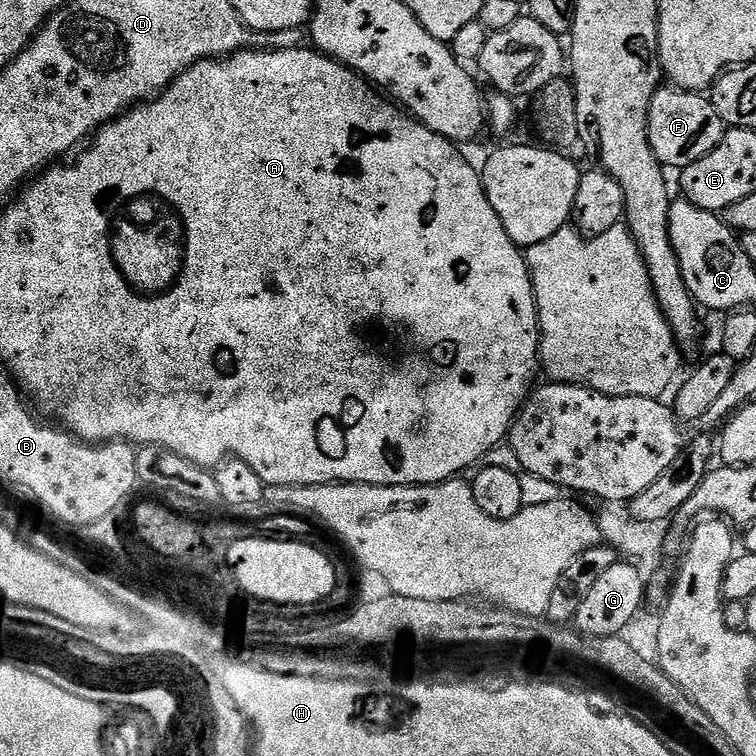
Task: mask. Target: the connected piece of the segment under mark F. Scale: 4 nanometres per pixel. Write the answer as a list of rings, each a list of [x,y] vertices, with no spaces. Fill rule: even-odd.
[[[661,86],[650,102],[650,146],[665,169],[679,170],[690,166],[690,162],[698,162],[698,158],[710,154],[710,150],[720,144],[725,131],[725,122],[707,95],[686,92],[675,86]]]

